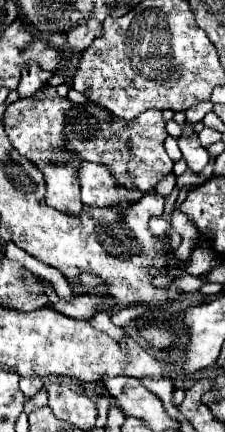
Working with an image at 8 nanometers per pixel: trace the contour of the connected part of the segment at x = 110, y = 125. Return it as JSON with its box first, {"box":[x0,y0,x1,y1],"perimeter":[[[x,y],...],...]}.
{"box":[65,103,173,193],"perimeter":[[[93,103],[73,105],[73,109],[65,113],[65,135],[67,135],[67,145],[73,153],[77,153],[83,161],[103,163],[113,167],[117,183],[127,189],[135,187],[143,193],[149,193],[173,169],[173,161],[169,159],[163,147],[167,131],[159,109],[149,109],[139,117],[125,121],[113,117],[107,109],[101,109]]]}

